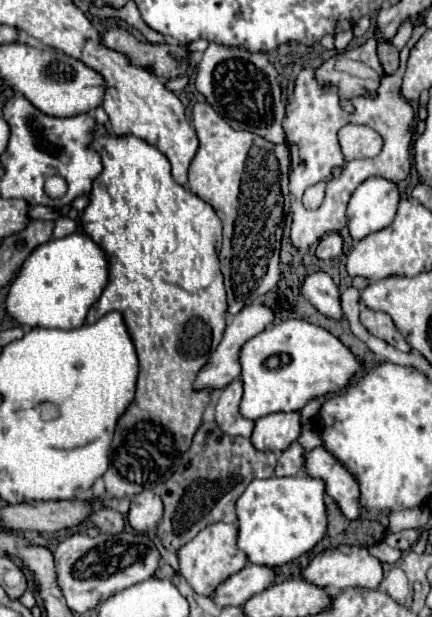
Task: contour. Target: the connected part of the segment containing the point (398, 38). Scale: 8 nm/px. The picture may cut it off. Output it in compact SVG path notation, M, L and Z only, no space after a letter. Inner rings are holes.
M404 24L404 28L400 28L400 32L394 36L392 44L394 44L398 50L402 50L402 48L406 46L406 42L410 40L410 36L412 36L412 28L414 28L414 24Z

